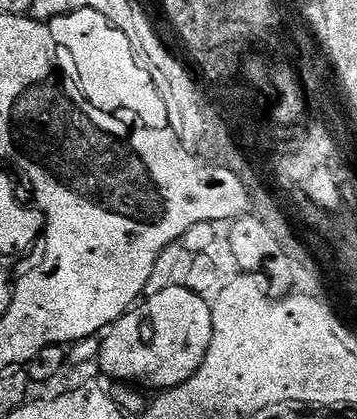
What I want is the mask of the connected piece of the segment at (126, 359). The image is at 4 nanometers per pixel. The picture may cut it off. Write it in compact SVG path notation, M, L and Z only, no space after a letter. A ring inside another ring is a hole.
M184 285L168 287L163 293L142 298L104 332L99 364L103 374L125 385L178 387L203 365L212 336L213 309L206 296L196 295Z

